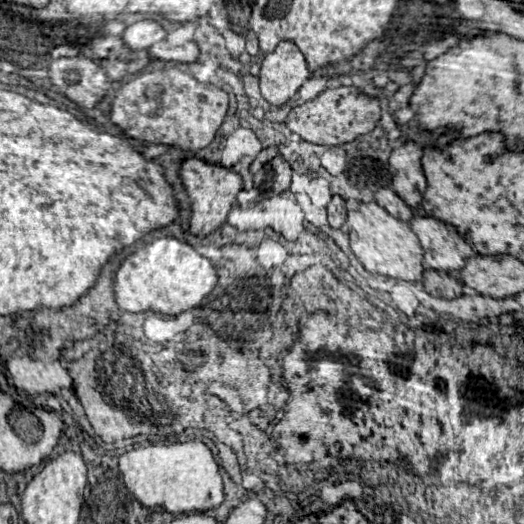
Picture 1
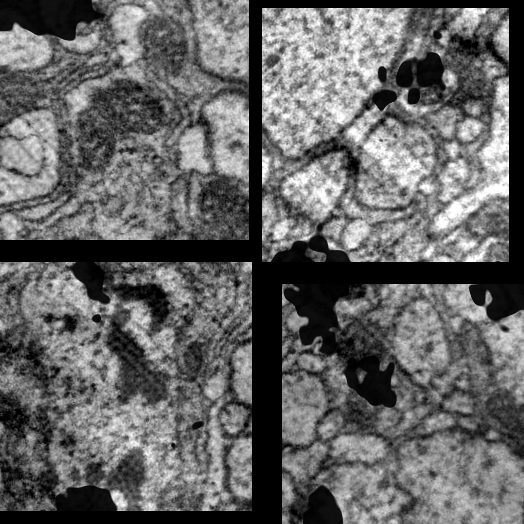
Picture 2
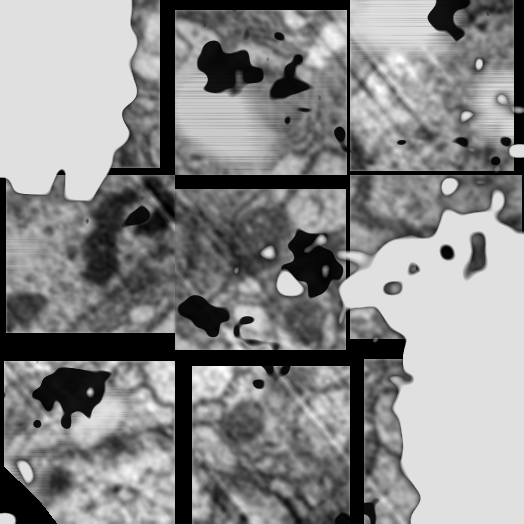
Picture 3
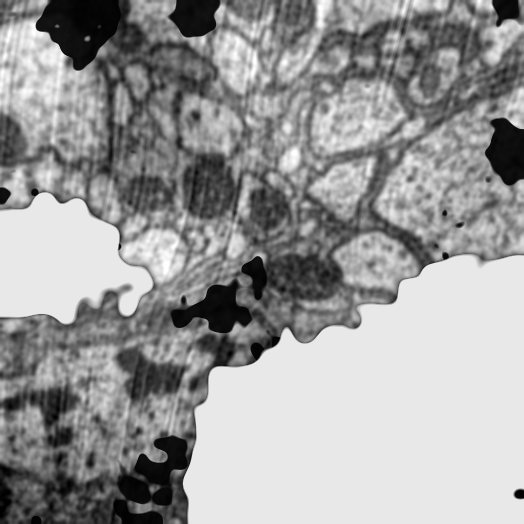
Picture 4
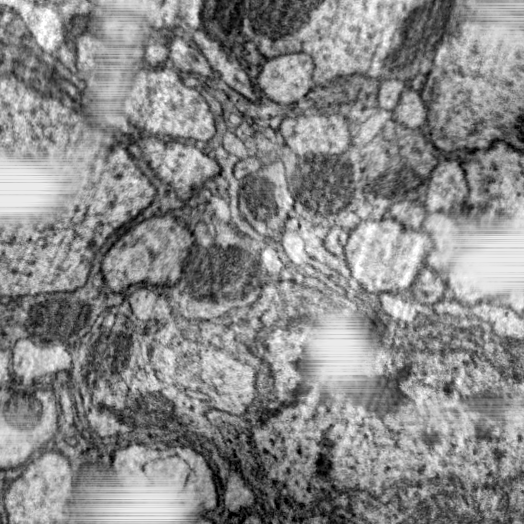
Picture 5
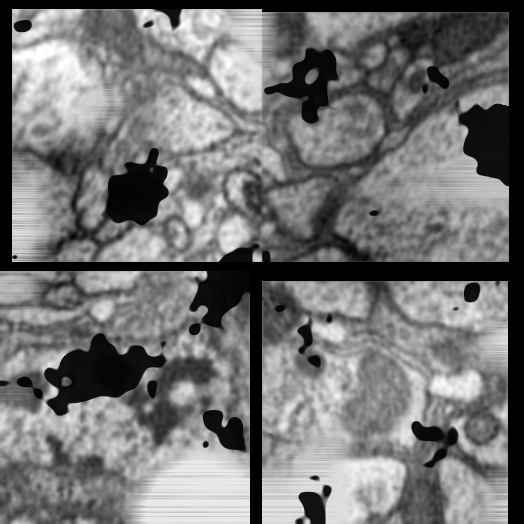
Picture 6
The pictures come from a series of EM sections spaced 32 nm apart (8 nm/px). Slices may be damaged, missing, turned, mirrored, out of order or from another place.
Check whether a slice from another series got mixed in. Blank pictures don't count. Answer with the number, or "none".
none

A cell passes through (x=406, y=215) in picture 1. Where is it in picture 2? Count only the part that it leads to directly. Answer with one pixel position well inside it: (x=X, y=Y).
(x=332, y=424)

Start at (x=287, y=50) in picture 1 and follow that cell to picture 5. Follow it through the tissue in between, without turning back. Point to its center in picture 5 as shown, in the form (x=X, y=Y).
(x=286, y=79)

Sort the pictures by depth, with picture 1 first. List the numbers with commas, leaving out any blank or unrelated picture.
1, 6, 3, 2, 4, 5

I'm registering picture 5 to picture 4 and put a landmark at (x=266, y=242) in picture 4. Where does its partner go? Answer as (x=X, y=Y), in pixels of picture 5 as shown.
(x=263, y=234)

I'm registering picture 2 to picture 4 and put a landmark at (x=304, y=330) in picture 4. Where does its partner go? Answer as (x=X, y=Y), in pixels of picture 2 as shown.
(x=169, y=215)

